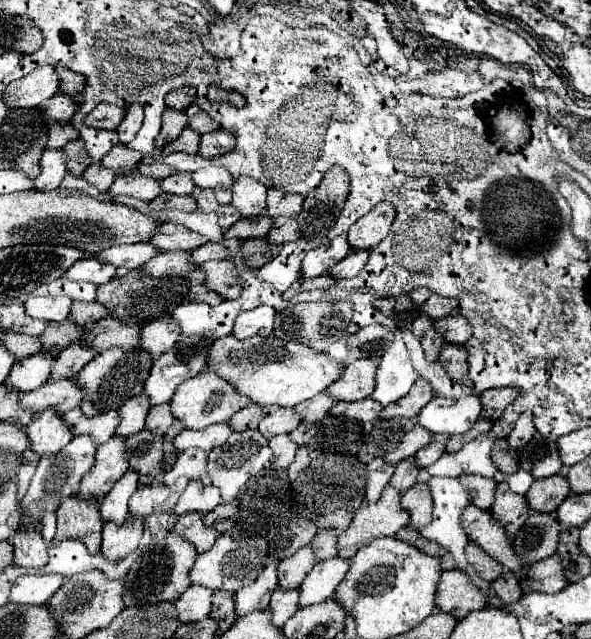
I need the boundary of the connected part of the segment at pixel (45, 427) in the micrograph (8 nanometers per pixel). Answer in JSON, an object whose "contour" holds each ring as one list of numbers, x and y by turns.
{"contour":[[52,411,36,417,24,427,24,433,30,437,30,449,40,457,50,457,72,441,70,429,62,423,62,417]]}

